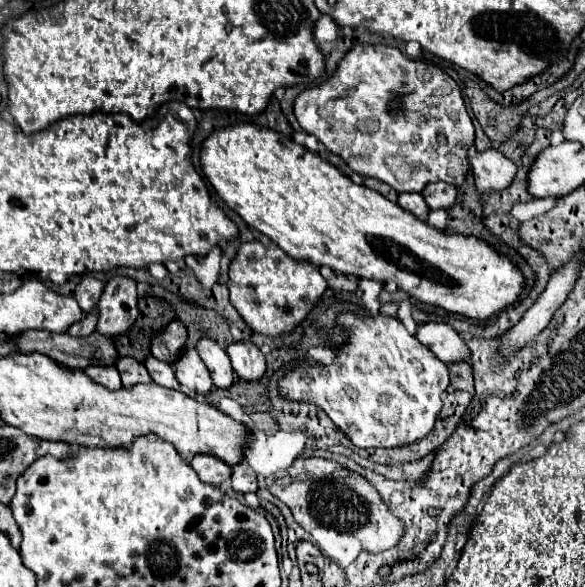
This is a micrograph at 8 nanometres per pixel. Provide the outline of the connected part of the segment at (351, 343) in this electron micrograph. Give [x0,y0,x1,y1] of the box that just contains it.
[279,312,449,448]

